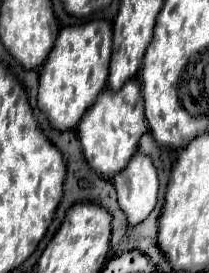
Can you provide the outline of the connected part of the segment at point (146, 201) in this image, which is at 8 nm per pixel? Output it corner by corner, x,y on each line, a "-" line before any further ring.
137,151
135,157
127,163
127,169
113,177
113,185
117,189
119,207
125,213
129,225
141,223
157,203
157,171
149,155

